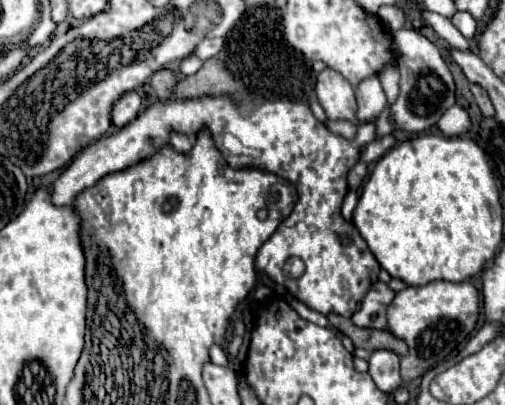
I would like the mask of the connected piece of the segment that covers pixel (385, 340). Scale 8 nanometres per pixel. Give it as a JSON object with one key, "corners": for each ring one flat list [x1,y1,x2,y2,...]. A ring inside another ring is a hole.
{"corners":[[331,313,327,315,329,323,339,329,343,335,347,335,355,347,361,347,361,349,369,349,369,351,375,351,375,349,389,349,393,353,397,353,399,357,407,355,407,343,397,339,391,331,383,329,383,331,377,331,377,329,361,329,357,325,351,323,351,319,345,319,345,317,339,317,337,313]]}

